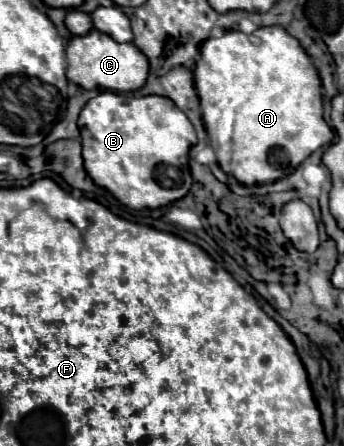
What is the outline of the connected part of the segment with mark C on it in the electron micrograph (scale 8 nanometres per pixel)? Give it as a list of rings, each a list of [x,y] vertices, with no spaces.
[[[97,29],[89,31],[83,37],[71,37],[65,53],[67,53],[67,79],[83,89],[105,89],[117,93],[137,91],[139,87],[143,87],[149,73],[147,57],[133,43],[111,41],[111,37],[99,33]]]

